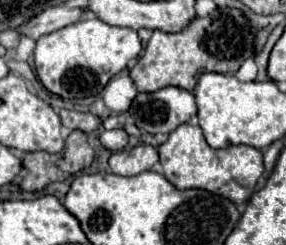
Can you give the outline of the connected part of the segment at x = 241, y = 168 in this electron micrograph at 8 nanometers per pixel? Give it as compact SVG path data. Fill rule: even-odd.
M192 124L178 126L170 134L170 138L162 146L158 146L158 152L162 172L176 188L202 188L236 204L246 202L254 194L256 184L264 172L260 150L252 146L228 146L222 150L214 150L206 144L202 130Z

